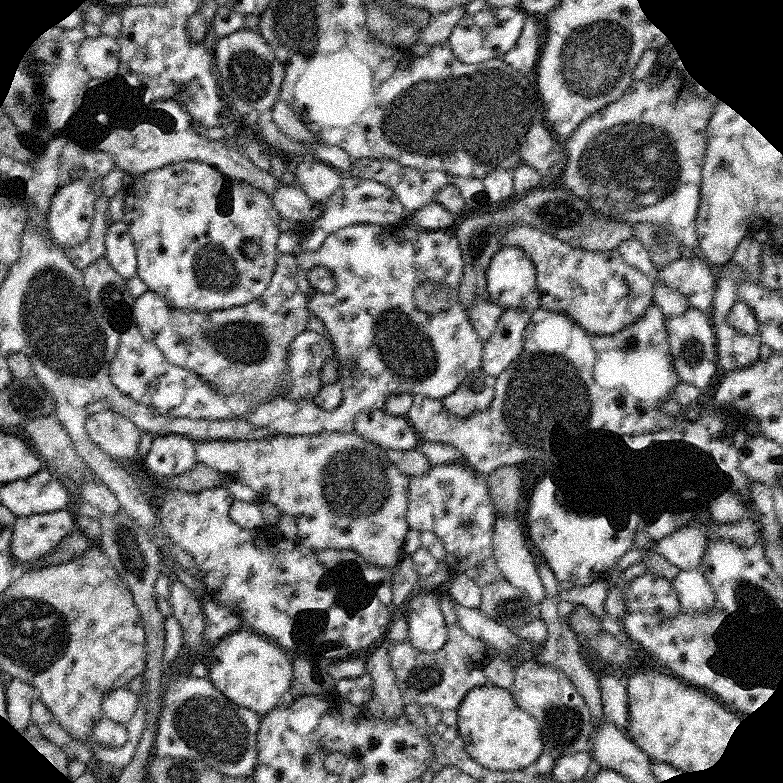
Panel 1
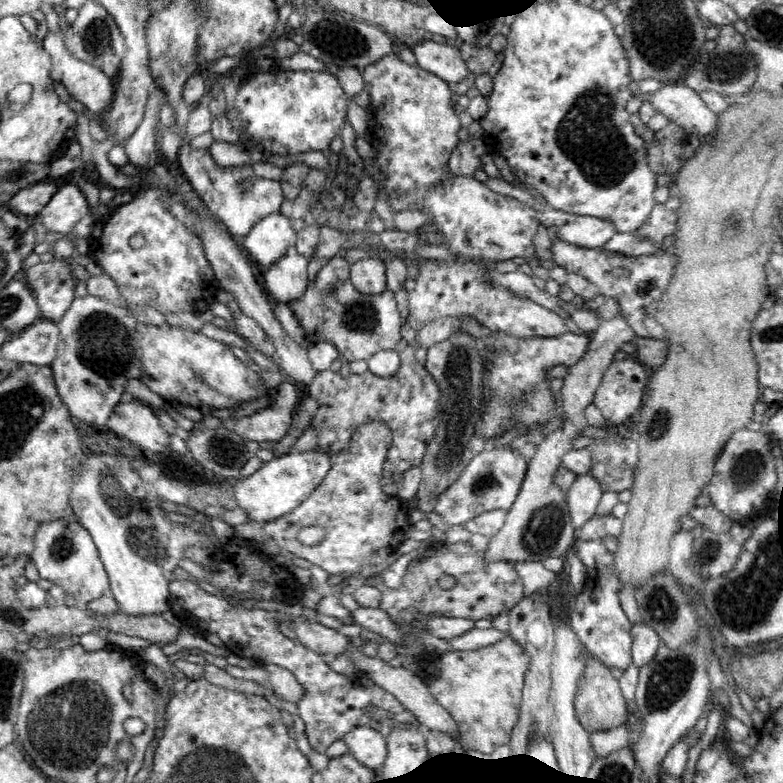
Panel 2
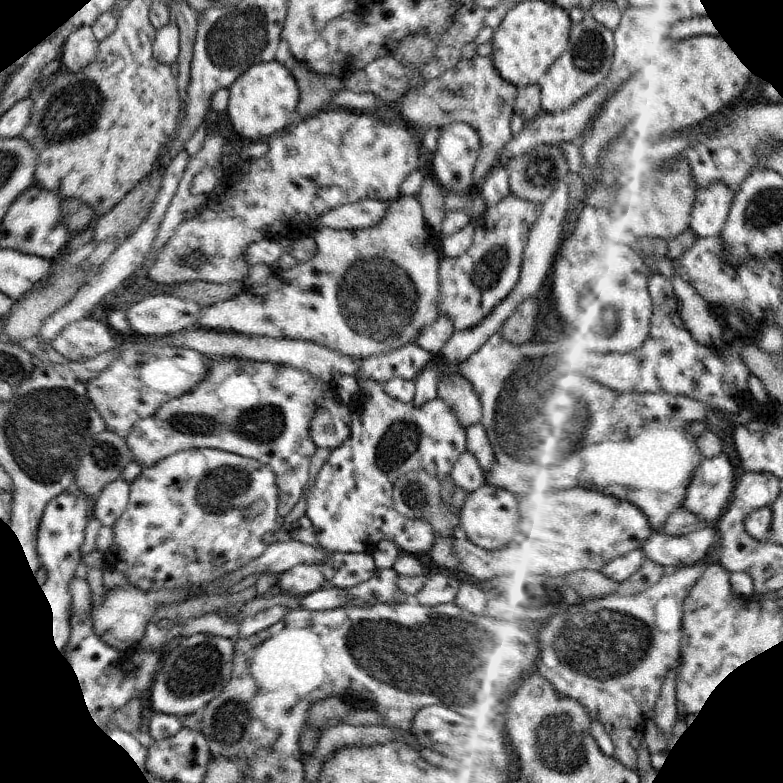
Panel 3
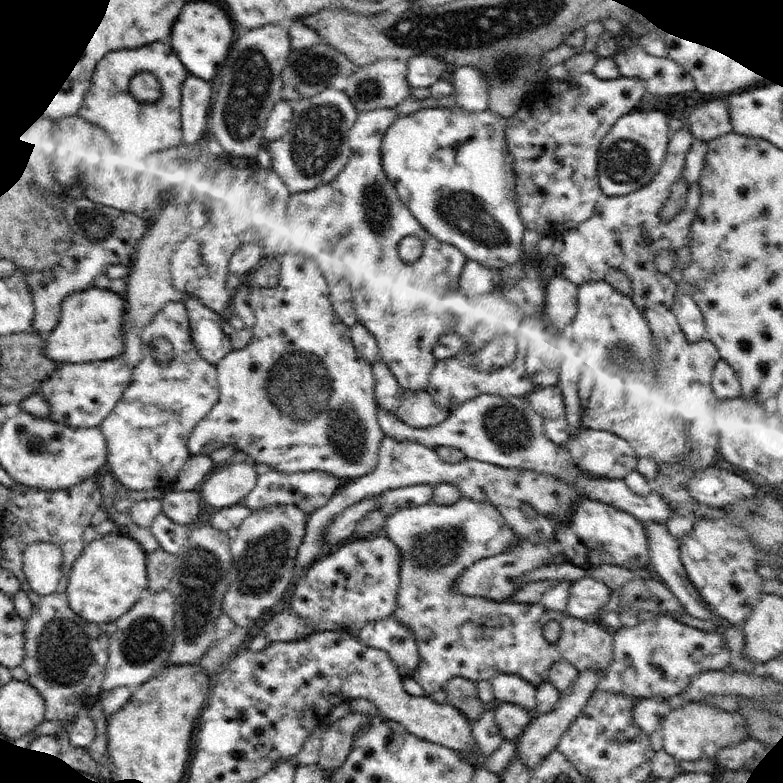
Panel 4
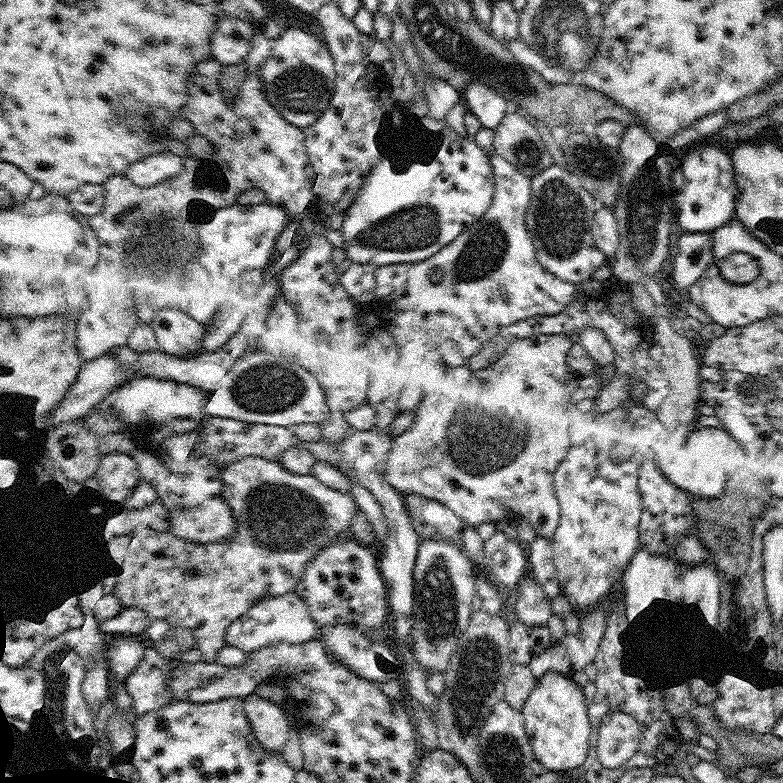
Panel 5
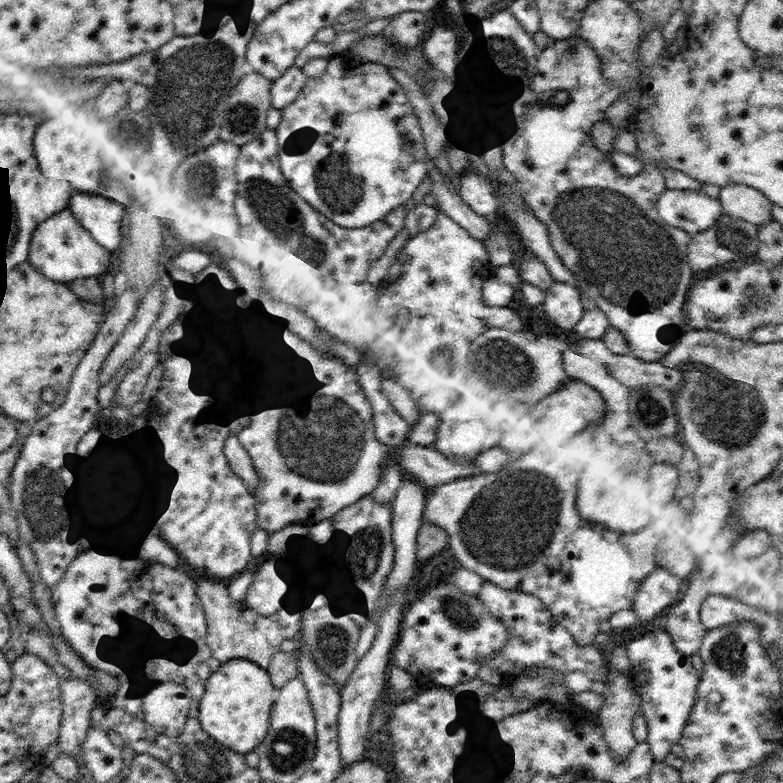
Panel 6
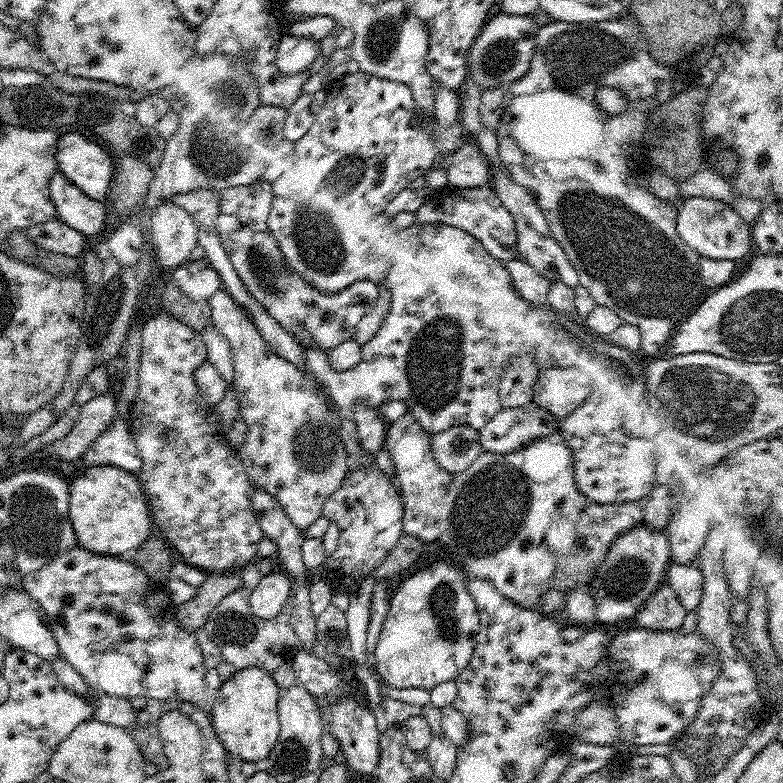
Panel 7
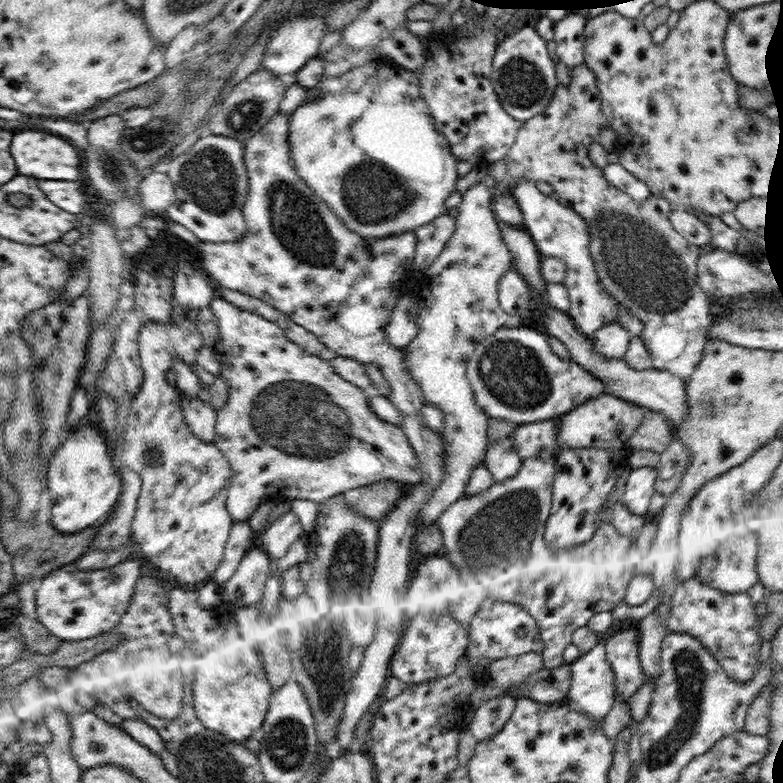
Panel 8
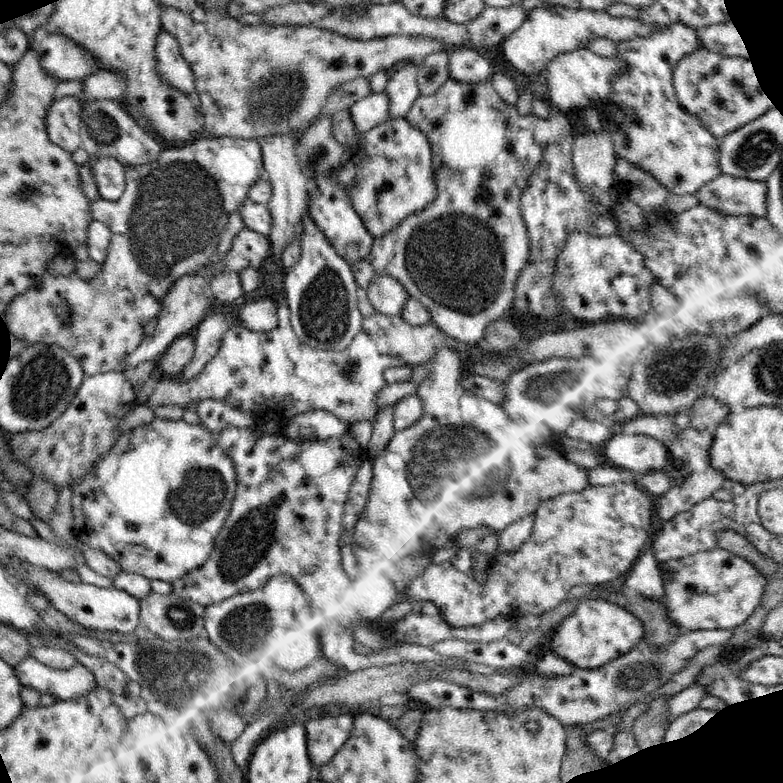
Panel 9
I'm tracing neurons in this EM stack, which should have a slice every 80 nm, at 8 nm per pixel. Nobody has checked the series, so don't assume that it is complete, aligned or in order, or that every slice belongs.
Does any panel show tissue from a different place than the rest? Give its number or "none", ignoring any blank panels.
2

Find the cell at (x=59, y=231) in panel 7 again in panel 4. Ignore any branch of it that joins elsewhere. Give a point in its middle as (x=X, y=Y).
(x=138, y=128)

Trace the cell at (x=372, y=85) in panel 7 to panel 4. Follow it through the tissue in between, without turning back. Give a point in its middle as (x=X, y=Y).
(x=451, y=167)

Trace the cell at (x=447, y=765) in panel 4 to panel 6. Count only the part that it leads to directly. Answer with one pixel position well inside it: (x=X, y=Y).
(x=552, y=746)

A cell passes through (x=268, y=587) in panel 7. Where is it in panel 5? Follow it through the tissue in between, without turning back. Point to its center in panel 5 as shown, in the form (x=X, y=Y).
(x=531, y=606)

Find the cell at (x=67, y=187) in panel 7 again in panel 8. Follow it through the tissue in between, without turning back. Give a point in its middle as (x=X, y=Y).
(x=63, y=192)

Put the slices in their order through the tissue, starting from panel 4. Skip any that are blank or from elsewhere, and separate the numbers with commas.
4, 5, 8, 9, 6, 3, 1, 7

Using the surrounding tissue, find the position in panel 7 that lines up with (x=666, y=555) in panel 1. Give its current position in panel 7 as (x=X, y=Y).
(x=446, y=723)

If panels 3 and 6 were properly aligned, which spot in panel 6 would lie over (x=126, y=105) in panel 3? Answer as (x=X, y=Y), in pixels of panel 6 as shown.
(x=18, y=355)

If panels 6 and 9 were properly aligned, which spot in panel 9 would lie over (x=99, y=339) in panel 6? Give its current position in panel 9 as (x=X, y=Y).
(x=456, y=703)

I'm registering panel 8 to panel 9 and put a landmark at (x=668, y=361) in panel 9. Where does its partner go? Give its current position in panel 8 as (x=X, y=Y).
(x=337, y=648)

